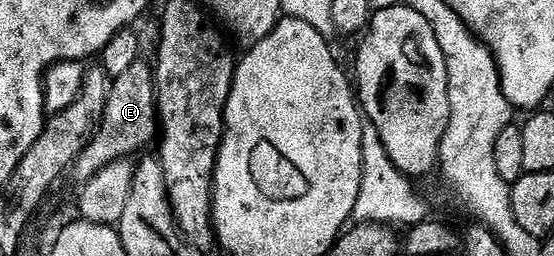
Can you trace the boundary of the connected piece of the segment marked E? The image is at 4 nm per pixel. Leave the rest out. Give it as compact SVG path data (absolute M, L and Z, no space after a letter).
M141 58L134 62L134 66L130 66L122 74L118 74L111 81L108 97L106 98L106 110L102 114L100 123L88 145L82 150L82 154L76 160L74 165L74 173L80 179L80 182L87 182L90 178L94 178L94 174L98 174L98 170L102 170L102 166L110 166L110 162L116 162L125 158L135 157L135 152L139 148L144 148L148 143L155 141L158 136L158 105L156 103L156 73L153 65L146 62L147 59Z

